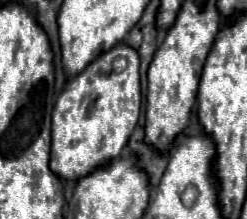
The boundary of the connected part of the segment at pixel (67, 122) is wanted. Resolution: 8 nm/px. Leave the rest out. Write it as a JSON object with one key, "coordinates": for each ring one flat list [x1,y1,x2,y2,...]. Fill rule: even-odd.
{"coordinates":[[119,44,101,54,79,76,71,78,63,94,57,98,51,116,51,172,63,180,79,180,79,176,87,176,95,164,119,156,139,120,139,108,139,56,133,48],[119,56,127,60,127,68,115,74,113,60]]}

